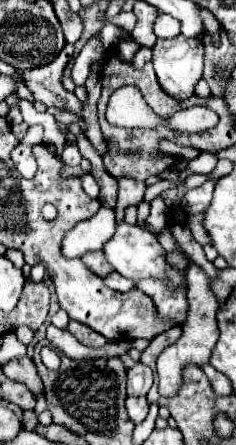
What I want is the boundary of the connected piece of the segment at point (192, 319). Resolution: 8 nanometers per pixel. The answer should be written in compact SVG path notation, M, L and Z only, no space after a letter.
M194 263L188 265L188 317L182 323L182 337L170 345L168 349L162 351L162 355L158 357L158 379L160 379L160 393L162 397L174 397L178 395L178 389L182 387L182 377L184 377L184 369L186 365L206 365L210 361L212 349L218 341L218 325L216 325L216 309L218 309L218 301L214 297L214 293L208 287L208 275Z

